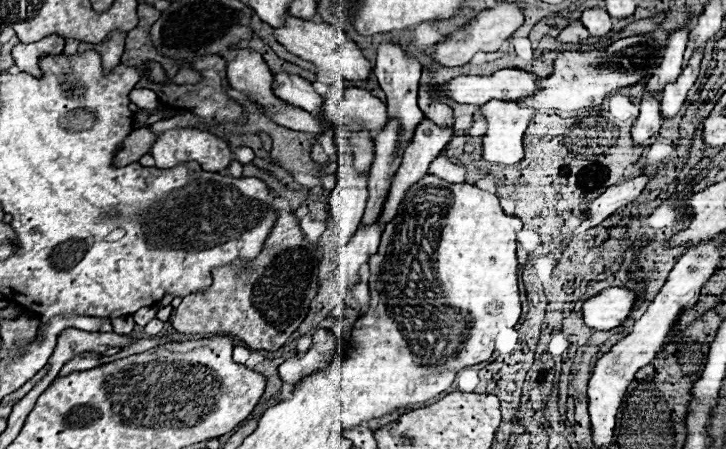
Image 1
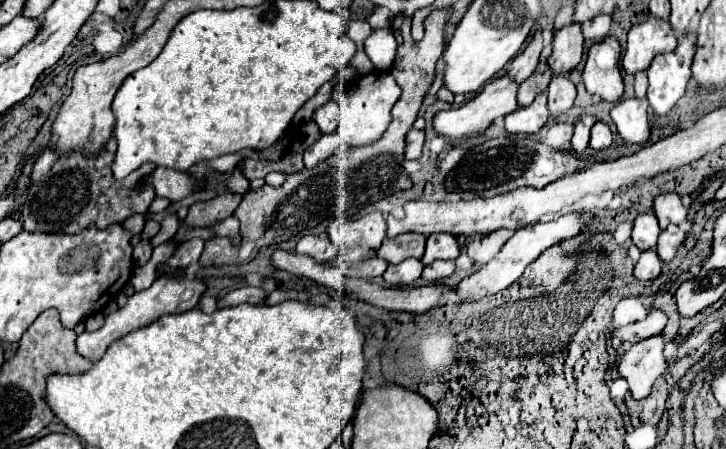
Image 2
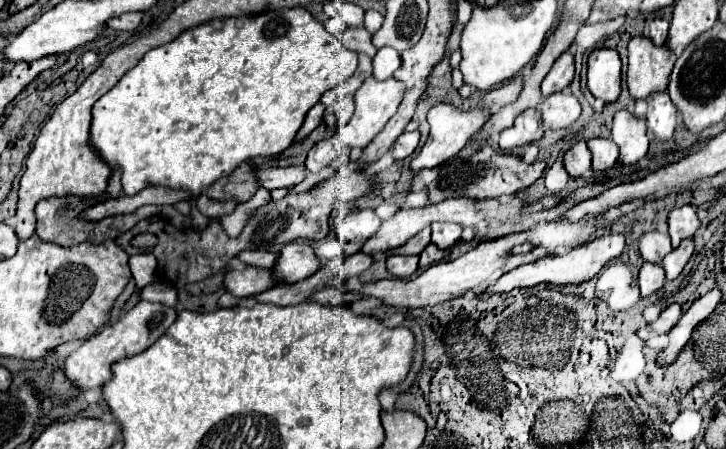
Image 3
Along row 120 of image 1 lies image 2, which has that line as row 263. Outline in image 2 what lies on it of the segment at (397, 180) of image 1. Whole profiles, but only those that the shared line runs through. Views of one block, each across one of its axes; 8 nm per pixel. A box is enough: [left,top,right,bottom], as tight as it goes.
[422,234,460,266]

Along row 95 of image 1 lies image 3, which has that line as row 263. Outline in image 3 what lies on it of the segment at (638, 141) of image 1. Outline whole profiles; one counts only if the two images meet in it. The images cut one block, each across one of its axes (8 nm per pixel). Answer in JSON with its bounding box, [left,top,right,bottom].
[638,262,666,296]

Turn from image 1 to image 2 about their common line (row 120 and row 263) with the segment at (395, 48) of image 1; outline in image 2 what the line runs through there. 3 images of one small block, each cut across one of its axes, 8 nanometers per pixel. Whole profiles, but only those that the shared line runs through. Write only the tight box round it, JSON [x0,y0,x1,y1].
[384,258,424,286]

